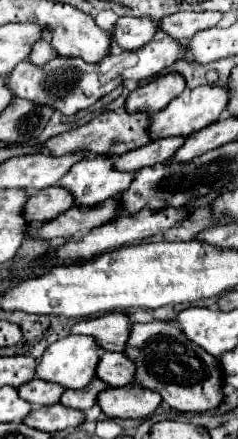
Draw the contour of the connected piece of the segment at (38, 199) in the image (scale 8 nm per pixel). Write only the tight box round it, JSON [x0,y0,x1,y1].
[25,185,75,221]

